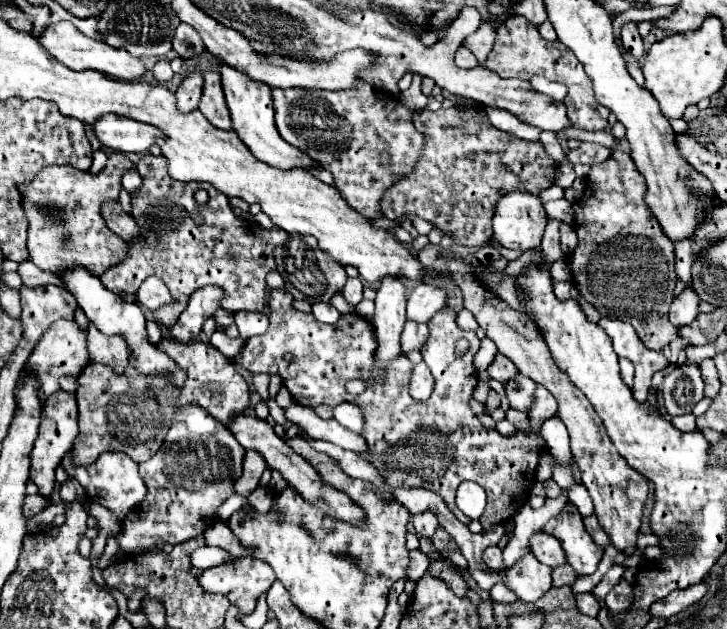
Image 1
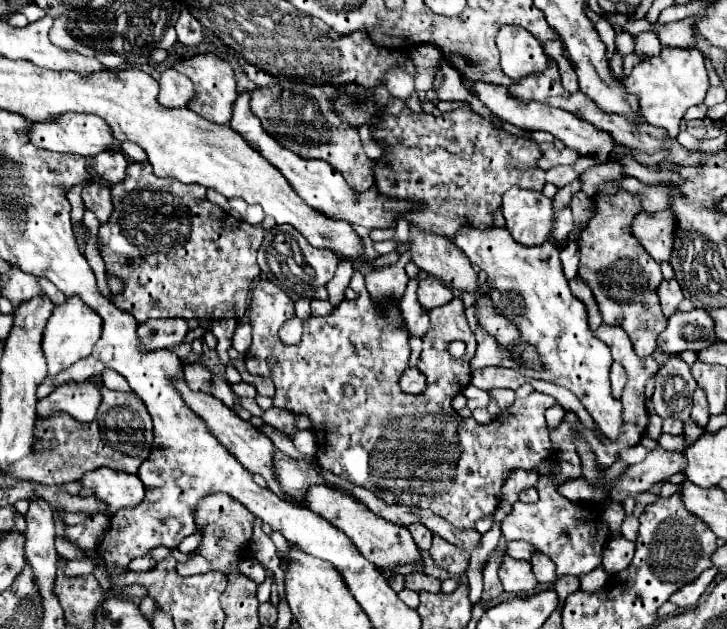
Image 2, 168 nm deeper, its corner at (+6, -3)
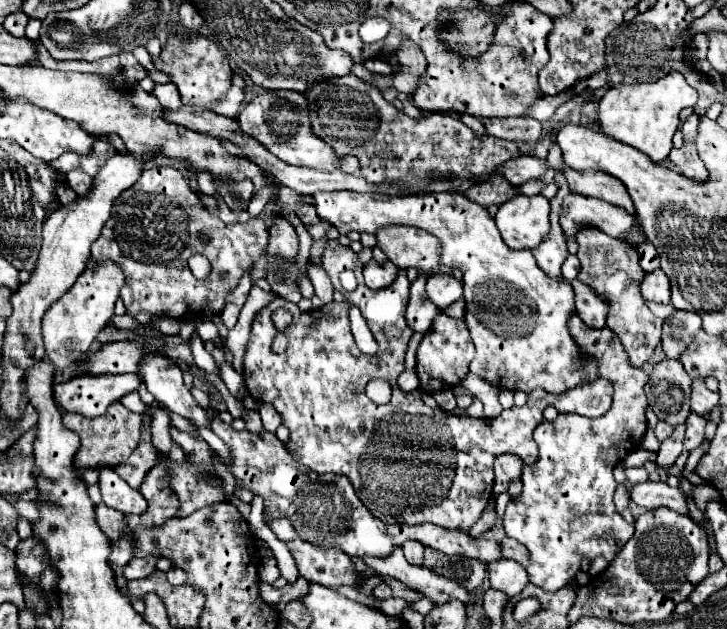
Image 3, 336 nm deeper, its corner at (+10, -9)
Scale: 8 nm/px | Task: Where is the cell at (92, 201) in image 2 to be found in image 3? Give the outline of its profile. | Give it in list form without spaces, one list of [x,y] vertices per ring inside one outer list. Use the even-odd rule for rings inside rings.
[[[72,169],[68,171],[68,185],[78,193],[78,195],[84,195],[90,191],[90,185],[92,185],[92,177],[88,173],[84,173],[82,169]]]

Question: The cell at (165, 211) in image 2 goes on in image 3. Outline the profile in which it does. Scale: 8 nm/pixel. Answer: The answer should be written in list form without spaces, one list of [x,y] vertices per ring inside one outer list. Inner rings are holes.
[[[158,165],[144,169],[142,177],[126,189],[116,203],[112,205],[110,219],[102,227],[100,237],[92,243],[92,259],[94,261],[114,261],[118,263],[126,273],[126,283],[120,289],[120,297],[128,309],[128,313],[136,315],[140,311],[146,311],[150,315],[160,317],[174,317],[178,321],[198,321],[198,319],[212,319],[222,313],[226,295],[236,289],[240,277],[244,271],[258,261],[258,257],[264,253],[268,245],[268,221],[260,215],[250,219],[248,223],[234,223],[226,225],[216,215],[208,213],[198,195],[188,187],[186,177],[172,165]],[[204,231],[210,237],[210,243],[204,243],[198,239],[198,233]],[[194,253],[202,253],[210,261],[210,275],[206,279],[196,279],[188,267],[188,259]]]

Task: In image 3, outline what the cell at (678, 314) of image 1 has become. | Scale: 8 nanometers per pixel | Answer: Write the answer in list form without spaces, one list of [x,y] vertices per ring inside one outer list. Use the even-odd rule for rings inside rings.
[[[654,269],[654,271],[646,273],[644,281],[640,283],[640,289],[648,301],[670,303],[670,281],[662,273],[662,269]]]

